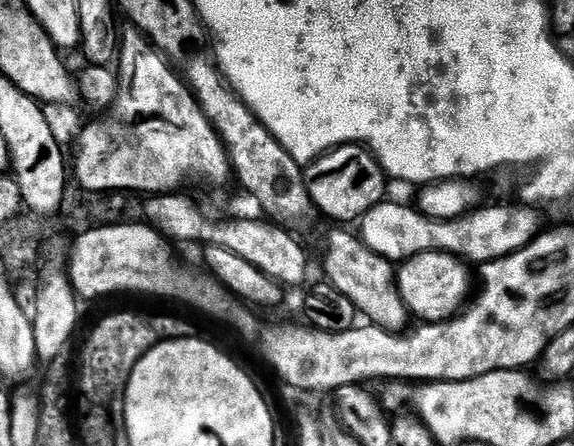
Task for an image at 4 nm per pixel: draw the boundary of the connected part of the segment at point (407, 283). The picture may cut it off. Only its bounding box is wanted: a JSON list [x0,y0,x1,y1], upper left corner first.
[396,250,470,323]

